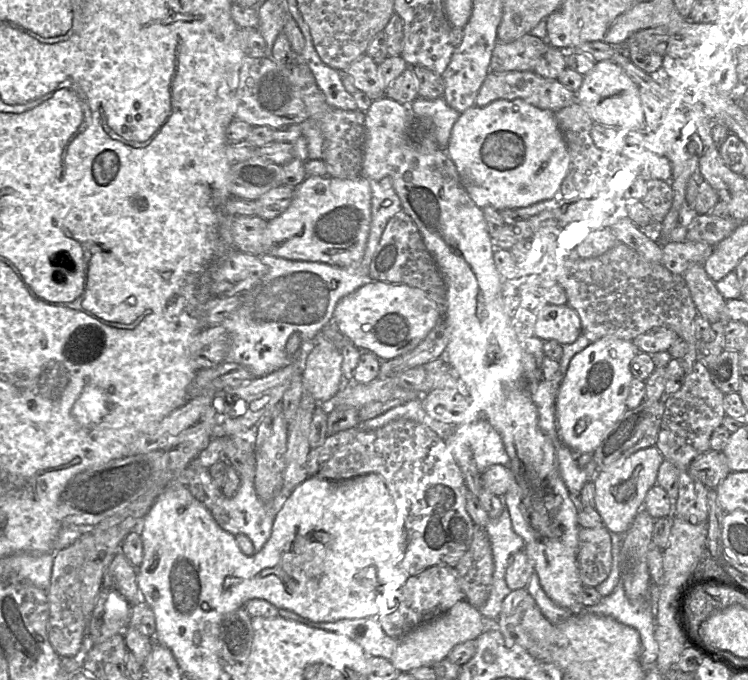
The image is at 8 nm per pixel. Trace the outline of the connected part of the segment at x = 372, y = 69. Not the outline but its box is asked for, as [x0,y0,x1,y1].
[345,54,386,100]

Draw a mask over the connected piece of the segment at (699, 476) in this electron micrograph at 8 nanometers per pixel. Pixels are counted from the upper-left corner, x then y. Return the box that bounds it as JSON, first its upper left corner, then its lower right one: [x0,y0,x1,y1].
[688,450,730,489]

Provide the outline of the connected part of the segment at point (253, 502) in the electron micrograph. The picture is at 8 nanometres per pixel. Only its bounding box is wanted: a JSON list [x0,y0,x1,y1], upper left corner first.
[210,479,278,553]

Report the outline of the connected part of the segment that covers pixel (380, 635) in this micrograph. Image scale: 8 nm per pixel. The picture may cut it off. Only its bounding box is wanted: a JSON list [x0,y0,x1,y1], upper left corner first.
[311,618,397,658]

